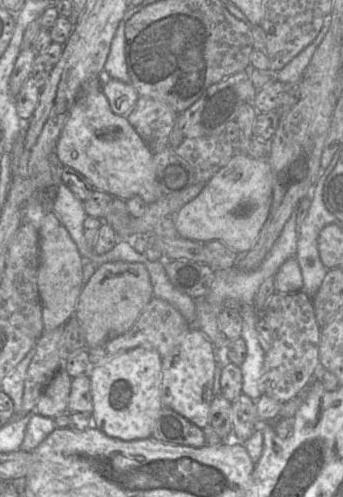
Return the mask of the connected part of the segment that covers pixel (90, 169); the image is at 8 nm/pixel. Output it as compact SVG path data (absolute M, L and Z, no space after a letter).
M101 90L78 97L63 126L55 153L63 166L79 171L95 190L123 200L140 196L147 204L163 196L155 178L154 154L127 118L112 112Z

